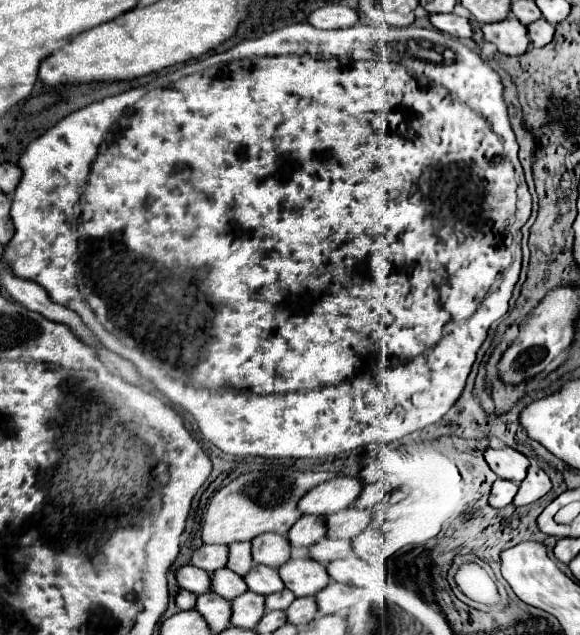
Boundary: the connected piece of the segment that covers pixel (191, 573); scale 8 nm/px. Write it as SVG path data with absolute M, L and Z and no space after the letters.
M183 565L175 571L175 577L177 577L177 583L181 589L187 589L195 595L201 595L205 591L209 591L211 587L211 577L207 571L195 567L195 565Z

